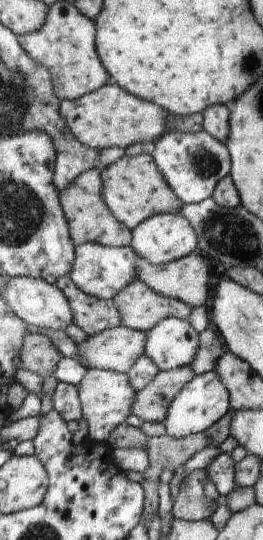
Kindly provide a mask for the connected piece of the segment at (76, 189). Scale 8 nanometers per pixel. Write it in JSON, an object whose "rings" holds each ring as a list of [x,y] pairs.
{"rings":[[[94,168],[77,177],[77,181],[73,181],[73,184],[69,185],[68,189],[60,191],[61,203],[64,206],[65,213],[68,215],[68,221],[72,227],[73,240],[76,242],[77,247],[90,242],[119,248],[132,244],[132,231],[126,229],[111,214],[107,203],[104,201],[103,188],[101,170]]]}

